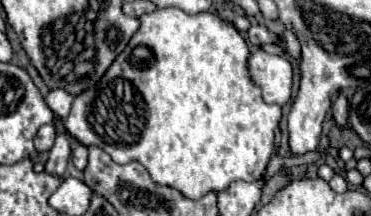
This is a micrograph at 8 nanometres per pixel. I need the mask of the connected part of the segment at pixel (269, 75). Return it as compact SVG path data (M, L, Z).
M255 50L249 58L251 78L261 86L267 104L285 106L291 98L293 68L287 58L267 54L265 50Z

